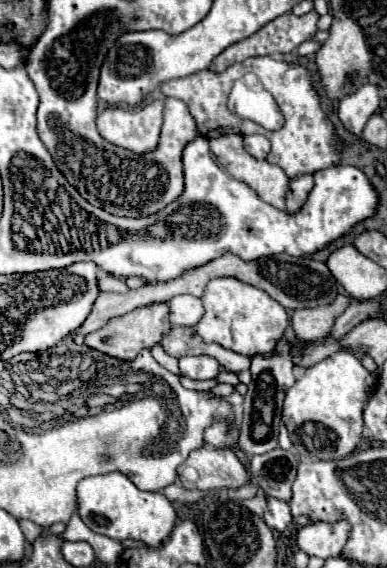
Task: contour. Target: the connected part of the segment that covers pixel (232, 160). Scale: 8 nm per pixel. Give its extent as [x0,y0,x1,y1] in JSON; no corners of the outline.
[210,135,288,209]

